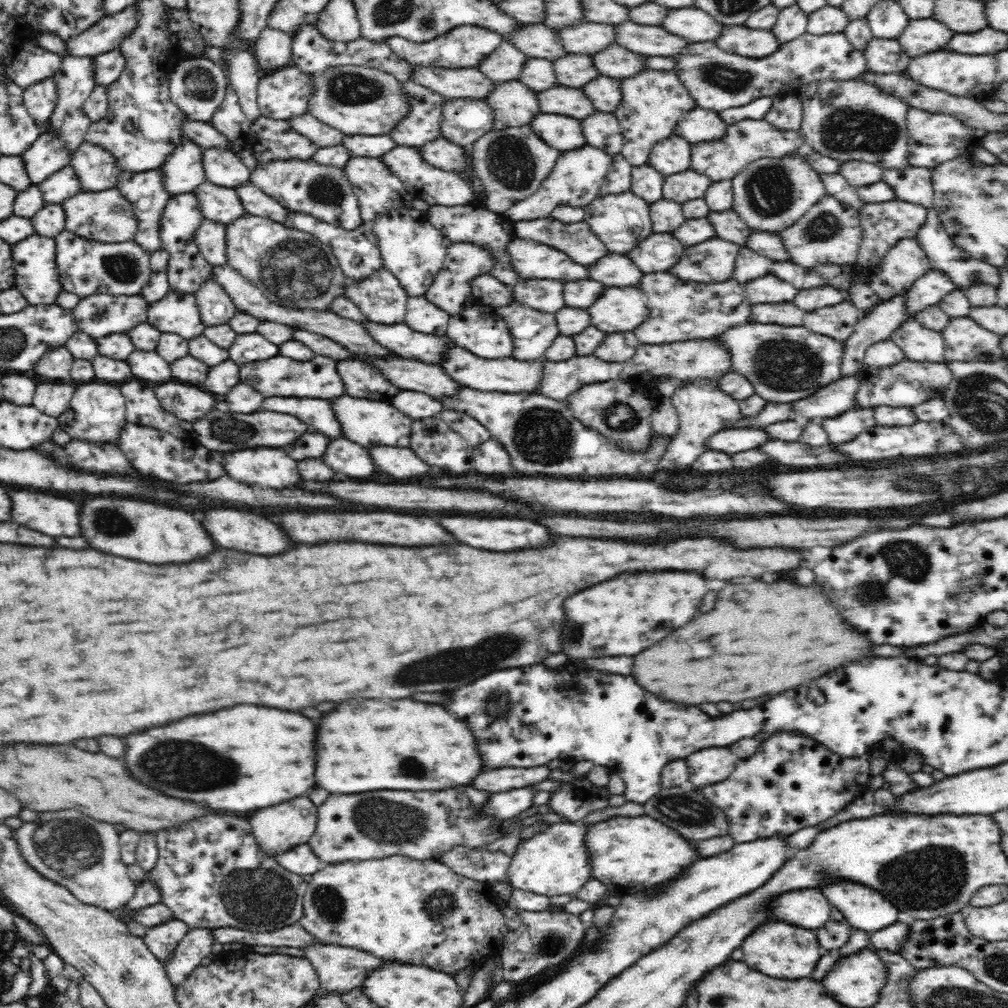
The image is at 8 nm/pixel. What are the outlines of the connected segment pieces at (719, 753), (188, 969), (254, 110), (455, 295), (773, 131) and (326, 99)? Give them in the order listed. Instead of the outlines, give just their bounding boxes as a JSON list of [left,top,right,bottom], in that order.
[[686,747,741,790],[165,929,217,988],[207,46,262,121],[424,243,496,316],[690,119,804,182],[306,66,408,136]]

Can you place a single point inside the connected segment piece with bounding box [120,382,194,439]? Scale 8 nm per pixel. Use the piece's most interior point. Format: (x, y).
(142, 407)

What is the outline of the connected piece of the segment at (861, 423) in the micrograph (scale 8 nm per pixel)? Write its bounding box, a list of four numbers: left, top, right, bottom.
[822,407,876,444]

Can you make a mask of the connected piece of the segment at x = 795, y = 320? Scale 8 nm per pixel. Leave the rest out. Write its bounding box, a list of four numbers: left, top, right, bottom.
[752,302,806,326]

